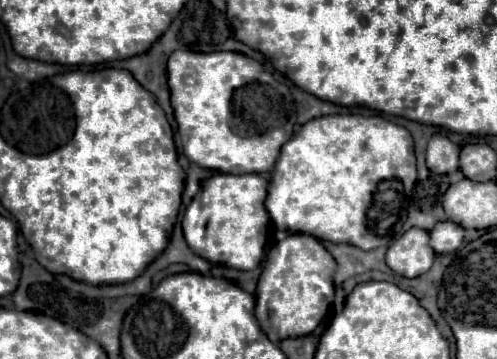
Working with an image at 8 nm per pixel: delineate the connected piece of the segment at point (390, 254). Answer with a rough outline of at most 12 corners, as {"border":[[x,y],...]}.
{"border":[[407,230],[387,248],[387,266],[405,278],[431,268],[429,232]]}

